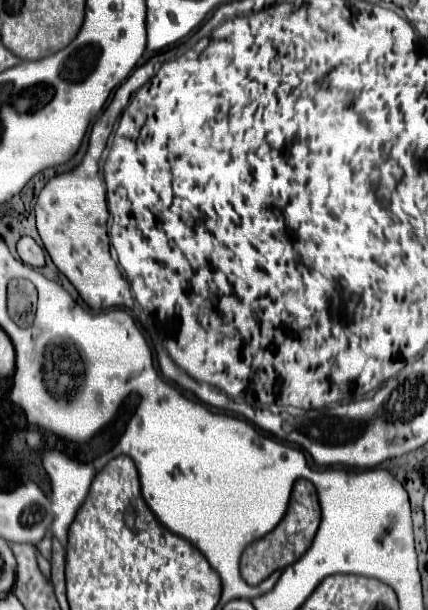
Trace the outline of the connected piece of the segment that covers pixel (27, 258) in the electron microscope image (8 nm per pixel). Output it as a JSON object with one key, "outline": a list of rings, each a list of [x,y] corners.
{"outline":[[[24,236],[18,242],[18,254],[24,264],[30,264],[30,266],[44,266],[46,264],[44,250],[30,236]]]}

